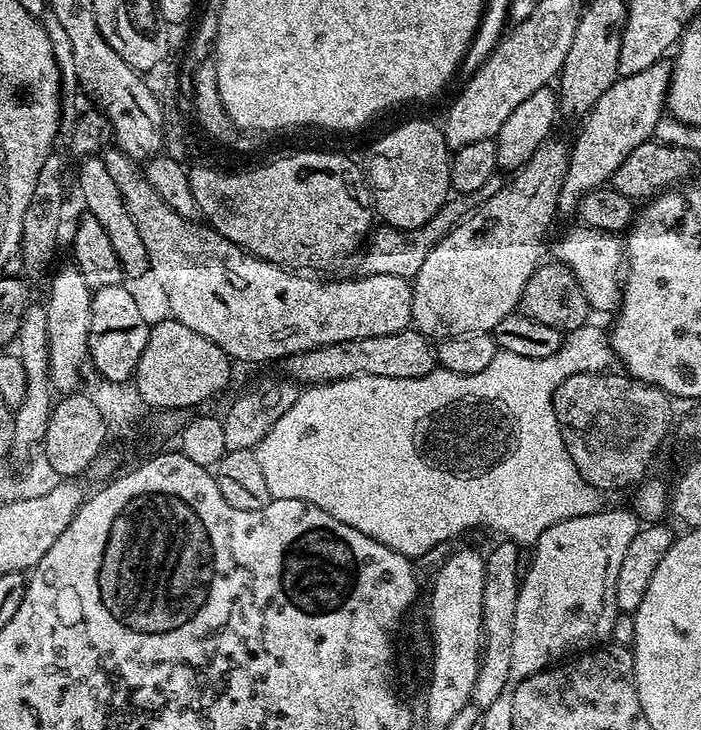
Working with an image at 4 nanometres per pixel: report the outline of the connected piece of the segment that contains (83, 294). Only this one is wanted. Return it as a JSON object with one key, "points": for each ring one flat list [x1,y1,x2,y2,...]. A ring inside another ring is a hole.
{"points":[[67,262,52,278,52,293,46,299,46,328,49,330,49,378,53,389,60,394,72,394,80,384,82,362,88,357,90,334,90,302,93,289,82,278,75,263]]}

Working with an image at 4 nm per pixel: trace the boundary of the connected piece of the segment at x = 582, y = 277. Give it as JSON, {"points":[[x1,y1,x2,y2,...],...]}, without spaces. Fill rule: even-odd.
{"points":[[575,226,565,236,556,240,555,259,565,264,578,278,578,286,582,286,582,294,586,294,588,307,593,313,615,313,620,306,622,295,622,240,619,235]]}

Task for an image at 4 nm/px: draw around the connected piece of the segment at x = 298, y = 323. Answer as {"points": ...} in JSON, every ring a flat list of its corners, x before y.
{"points":[[119,150,105,151,102,159,106,171,113,176,118,191,122,193,122,202,126,202,126,210,130,210,130,218,134,221,134,226,138,226,138,234,146,246,151,279,156,279,157,286,164,291,164,296,168,299,168,308,172,311,169,312,171,319,182,322,182,326,190,326,190,330,198,330,198,334,202,334,202,338,210,338,210,342,214,342,214,346,221,348,233,361,245,360,248,364,264,364,267,360,281,359,280,361,283,361,296,352,309,352,315,348,330,346,338,342,354,342,358,338,378,338,386,334,398,334,411,325,412,285,405,277,395,276,394,274,378,274,377,276,360,274,357,275,357,280,340,280,335,284,332,280,311,280,308,277,311,275,297,274,295,271,281,268,279,264,272,264,268,260,259,260,257,256,253,256,252,253,241,248,239,244,230,242,230,238,218,234,207,223,187,220,182,218,182,214,170,210,170,206,166,206,166,202,162,202,162,198,158,198,158,190,154,190,154,186,150,186,150,182,144,177,143,171,138,170,137,161,131,160]]}

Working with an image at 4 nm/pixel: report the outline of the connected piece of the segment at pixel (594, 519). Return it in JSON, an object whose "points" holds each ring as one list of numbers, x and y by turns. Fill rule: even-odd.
{"points":[[616,508,613,512,601,510,589,516,563,520,550,526,537,538,532,565,529,568,527,565,520,581,518,606,514,610,512,623,514,650,510,654,510,666,517,681,543,672,573,654,583,654,595,649,611,637,612,627,618,615,614,582,618,582,622,558,626,558,630,542,634,542,634,534,638,534,641,527,642,521,635,511,628,509,627,512,624,508]]}

